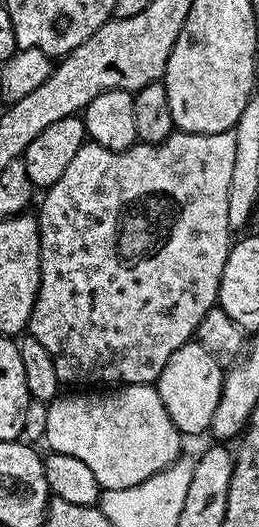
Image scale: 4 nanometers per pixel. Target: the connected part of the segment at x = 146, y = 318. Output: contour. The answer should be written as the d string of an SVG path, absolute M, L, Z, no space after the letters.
M178 130L160 144L137 142L123 152L105 150L105 146L85 142L69 167L51 188L42 193L37 219L41 242L41 266L39 289L33 306L29 334L49 350L53 366L57 370L60 385L71 386L119 386L124 384L155 384L165 362L181 346L192 343L201 318L216 307L219 298L221 270L225 270L225 258L233 243L233 229L229 226L229 182L233 175L233 161L237 155L237 138L234 131L221 134L189 134Z

